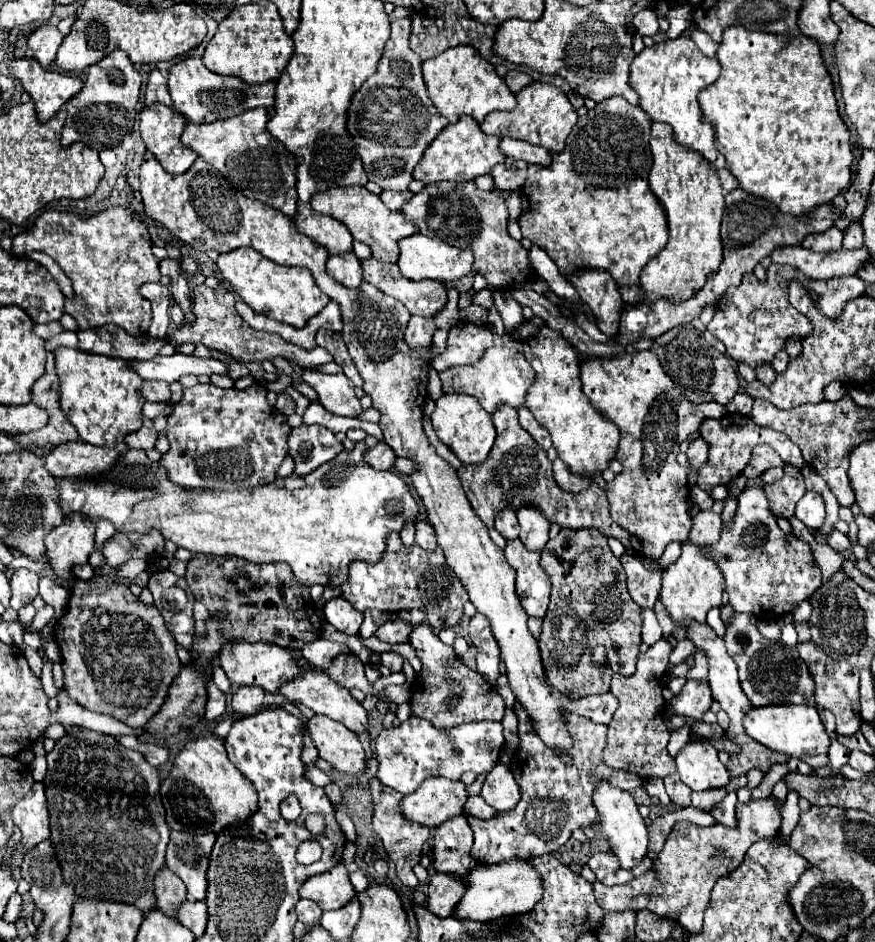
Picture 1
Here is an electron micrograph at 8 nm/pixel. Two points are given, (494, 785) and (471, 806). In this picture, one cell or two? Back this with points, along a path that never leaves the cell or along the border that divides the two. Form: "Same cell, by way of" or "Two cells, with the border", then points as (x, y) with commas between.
Two cells, with the border (480, 795), (484, 798), (484, 801), (487, 802), (489, 806), (492, 806), (492, 809), (496, 810), (496, 813)

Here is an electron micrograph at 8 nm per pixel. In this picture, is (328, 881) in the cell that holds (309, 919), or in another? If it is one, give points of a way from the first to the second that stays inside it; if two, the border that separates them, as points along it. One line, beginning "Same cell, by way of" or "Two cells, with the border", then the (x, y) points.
Two cells, with the border (300, 898), (309, 899), (317, 902), (317, 904), (319, 904), (319, 906), (322, 907), (324, 911)

